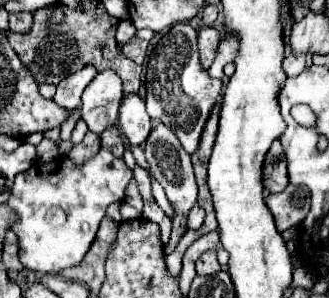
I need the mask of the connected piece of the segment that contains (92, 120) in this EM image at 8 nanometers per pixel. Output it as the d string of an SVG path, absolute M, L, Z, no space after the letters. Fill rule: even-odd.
M100 71L82 93L82 121L92 133L102 133L118 119L122 79L114 71Z

